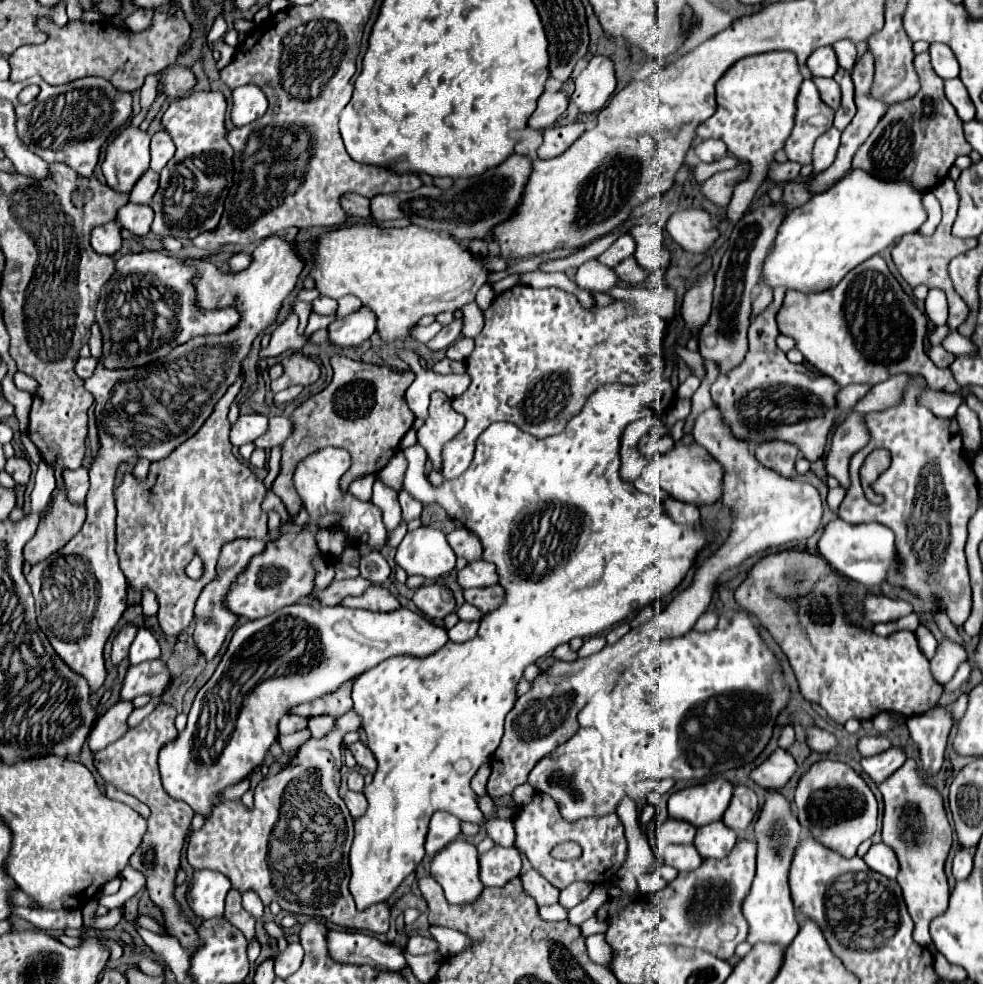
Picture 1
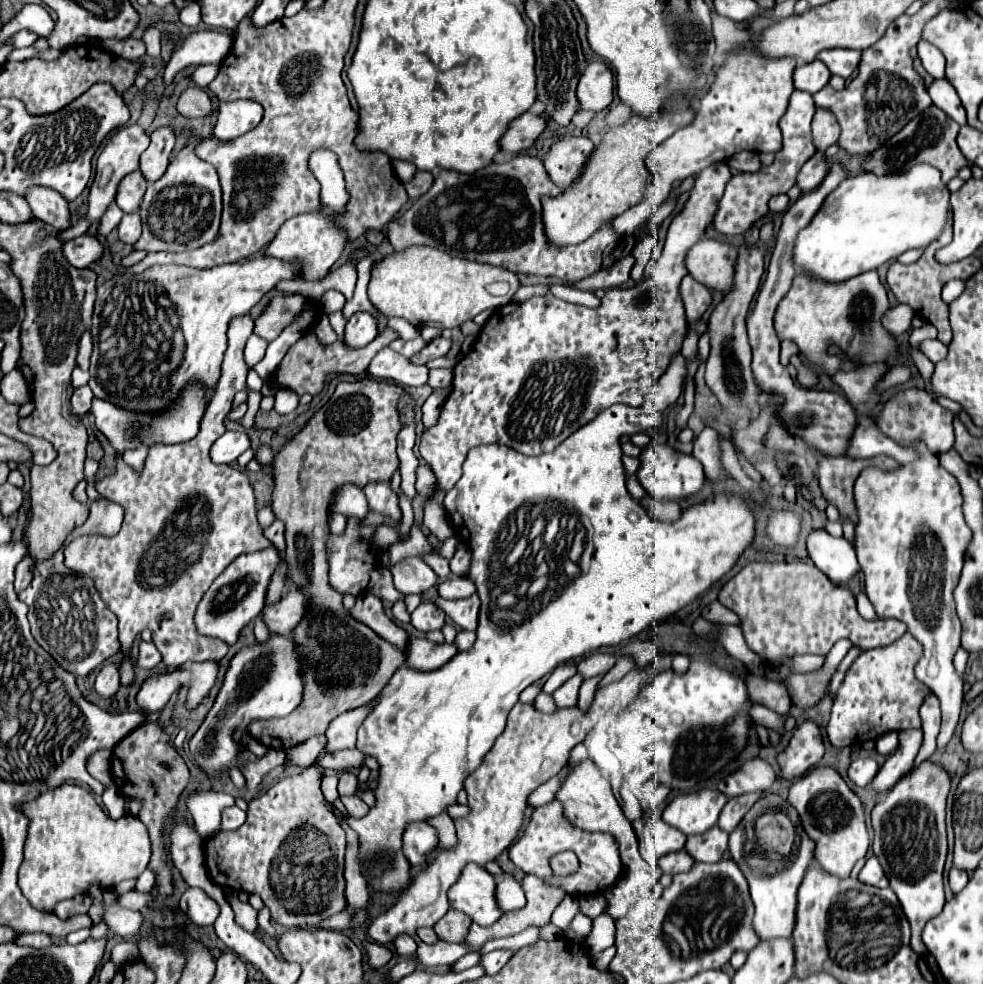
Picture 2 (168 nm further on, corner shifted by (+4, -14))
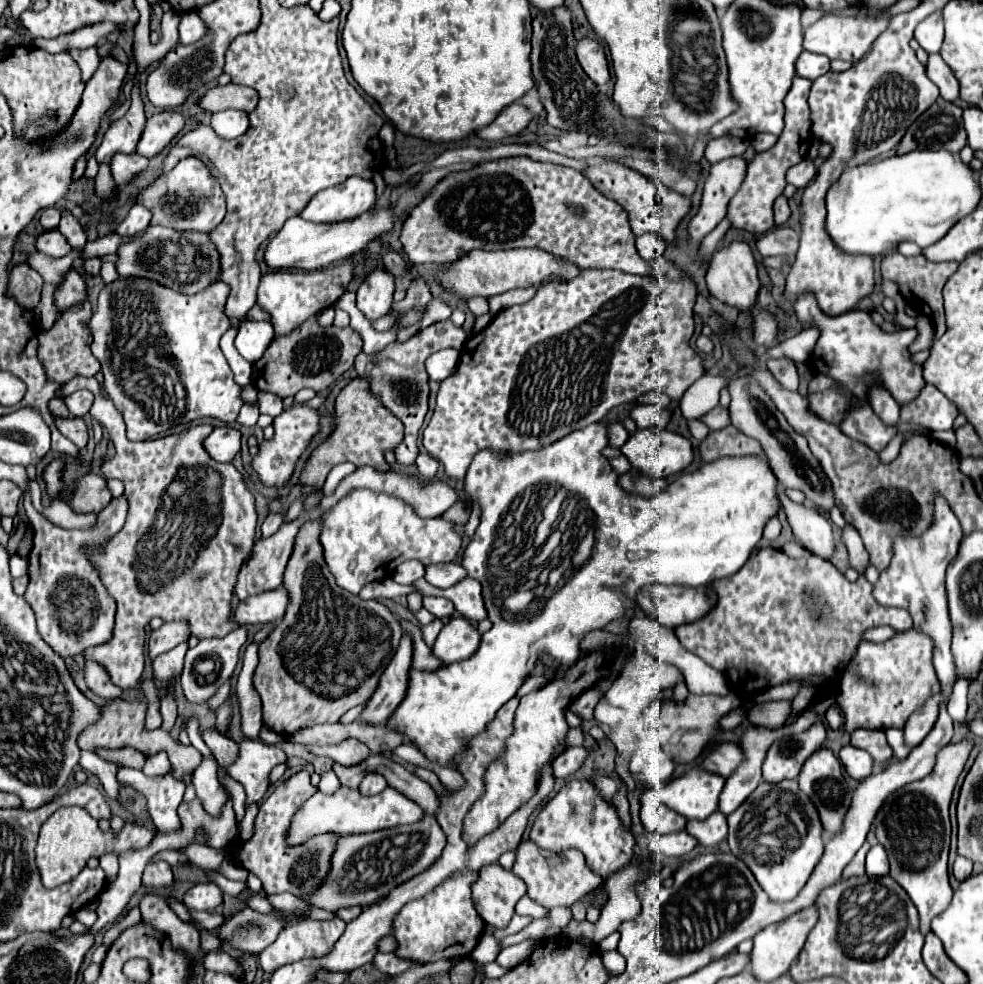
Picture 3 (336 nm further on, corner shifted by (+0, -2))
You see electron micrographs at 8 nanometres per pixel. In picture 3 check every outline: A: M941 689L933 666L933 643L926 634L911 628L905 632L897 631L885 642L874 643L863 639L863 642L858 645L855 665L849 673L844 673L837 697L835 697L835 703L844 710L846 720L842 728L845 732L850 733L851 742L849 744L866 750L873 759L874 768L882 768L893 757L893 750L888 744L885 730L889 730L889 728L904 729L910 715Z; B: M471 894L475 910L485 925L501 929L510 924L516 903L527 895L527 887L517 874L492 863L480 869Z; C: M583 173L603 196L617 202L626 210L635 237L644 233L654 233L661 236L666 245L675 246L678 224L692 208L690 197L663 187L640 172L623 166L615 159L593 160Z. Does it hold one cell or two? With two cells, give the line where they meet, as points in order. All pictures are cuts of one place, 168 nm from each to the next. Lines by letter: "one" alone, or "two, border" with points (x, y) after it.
A: two, border (884, 731), (882, 729), (859, 728), (850, 733)
B: one
C: one

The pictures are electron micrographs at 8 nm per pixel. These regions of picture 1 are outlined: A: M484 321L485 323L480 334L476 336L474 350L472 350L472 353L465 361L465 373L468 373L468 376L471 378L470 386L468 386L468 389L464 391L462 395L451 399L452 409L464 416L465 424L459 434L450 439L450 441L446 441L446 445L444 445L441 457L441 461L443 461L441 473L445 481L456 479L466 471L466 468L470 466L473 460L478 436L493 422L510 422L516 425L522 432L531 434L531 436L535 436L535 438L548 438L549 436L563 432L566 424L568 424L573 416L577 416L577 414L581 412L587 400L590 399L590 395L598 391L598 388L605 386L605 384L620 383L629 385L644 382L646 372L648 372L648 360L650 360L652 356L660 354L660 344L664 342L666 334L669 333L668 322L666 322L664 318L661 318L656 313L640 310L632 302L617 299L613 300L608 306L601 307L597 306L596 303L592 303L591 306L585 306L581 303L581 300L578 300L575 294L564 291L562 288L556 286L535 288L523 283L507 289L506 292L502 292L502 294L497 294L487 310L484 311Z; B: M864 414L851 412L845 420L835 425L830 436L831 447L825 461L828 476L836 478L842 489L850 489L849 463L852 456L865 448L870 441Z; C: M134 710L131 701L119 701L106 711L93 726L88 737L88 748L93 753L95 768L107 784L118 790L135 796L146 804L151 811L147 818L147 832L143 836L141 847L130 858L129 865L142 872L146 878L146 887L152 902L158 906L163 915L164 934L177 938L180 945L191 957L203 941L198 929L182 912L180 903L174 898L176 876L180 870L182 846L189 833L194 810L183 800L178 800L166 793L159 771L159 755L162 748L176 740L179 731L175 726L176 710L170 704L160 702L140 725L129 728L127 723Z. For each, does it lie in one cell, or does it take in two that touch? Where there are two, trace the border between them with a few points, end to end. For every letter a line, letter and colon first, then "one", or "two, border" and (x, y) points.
A: one
B: one
C: two, border (129, 728), (103, 750), (93, 753)

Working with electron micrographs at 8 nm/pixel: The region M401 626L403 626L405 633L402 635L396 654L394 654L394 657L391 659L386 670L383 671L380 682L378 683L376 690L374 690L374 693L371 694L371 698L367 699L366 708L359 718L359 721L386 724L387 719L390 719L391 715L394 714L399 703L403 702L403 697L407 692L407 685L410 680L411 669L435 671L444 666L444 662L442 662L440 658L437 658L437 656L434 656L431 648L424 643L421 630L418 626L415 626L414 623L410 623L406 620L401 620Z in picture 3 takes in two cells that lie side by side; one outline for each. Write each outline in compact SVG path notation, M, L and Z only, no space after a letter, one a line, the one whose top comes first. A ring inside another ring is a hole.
M401 620L401 626L403 626L405 634L410 634L413 640L413 670L435 671L444 666L444 662L440 658L437 658L437 656L434 656L431 648L424 643L421 630L418 626L406 620Z
M410 634L402 635L396 654L383 671L380 682L367 699L367 705L359 721L386 724L407 692L410 671L413 669L414 644Z

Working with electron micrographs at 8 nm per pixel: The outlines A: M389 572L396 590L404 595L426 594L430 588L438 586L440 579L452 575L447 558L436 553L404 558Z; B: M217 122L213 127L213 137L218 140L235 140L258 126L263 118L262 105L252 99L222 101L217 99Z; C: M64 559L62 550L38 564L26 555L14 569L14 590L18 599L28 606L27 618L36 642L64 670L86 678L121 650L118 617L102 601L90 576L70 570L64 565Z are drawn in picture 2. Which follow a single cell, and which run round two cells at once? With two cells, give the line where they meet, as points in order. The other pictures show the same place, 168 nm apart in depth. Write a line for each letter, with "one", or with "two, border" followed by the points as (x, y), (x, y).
A: two, border (421, 556), (425, 563), (440, 578)
B: one
C: two, border (36, 564), (33, 567), (30, 583), (17, 594)

